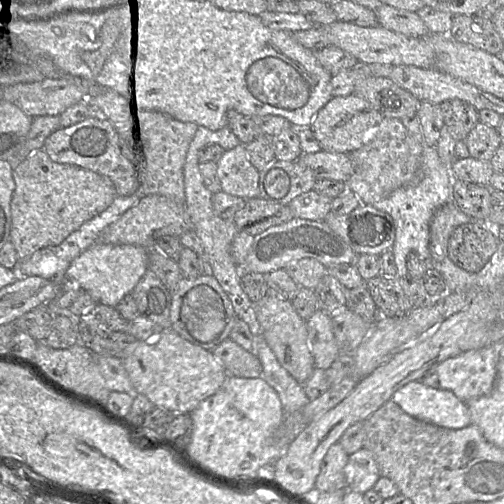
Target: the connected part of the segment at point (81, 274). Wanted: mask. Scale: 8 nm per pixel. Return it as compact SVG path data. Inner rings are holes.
M96 242L75 258L66 271L66 280L78 284L99 303L115 307L149 270L149 250L137 245L112 245Z

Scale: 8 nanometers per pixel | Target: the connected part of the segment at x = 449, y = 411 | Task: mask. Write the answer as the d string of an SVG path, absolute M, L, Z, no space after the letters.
M418 380L398 389L391 399L409 416L438 427L461 429L471 424L465 402L449 390L432 388Z

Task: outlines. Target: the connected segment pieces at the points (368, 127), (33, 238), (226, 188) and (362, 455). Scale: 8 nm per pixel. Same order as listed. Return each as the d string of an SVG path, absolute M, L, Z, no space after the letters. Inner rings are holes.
M351 94L333 97L313 119L310 129L321 150L335 153L351 153L370 142L383 116L362 97Z
M43 150L34 151L13 169L15 189L11 199L11 231L9 241L14 245L19 261L36 251L61 244L86 221L106 210L117 197L112 181L93 171L51 160Z
M244 144L225 151L217 165L222 191L243 199L259 197L260 171L251 163Z
M361 448L349 455L344 467L344 476L347 490L364 494L372 489L381 477L374 454L366 448Z

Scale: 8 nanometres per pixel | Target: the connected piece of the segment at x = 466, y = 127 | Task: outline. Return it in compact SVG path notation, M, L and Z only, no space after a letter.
M450 99L440 105L444 126L456 141L464 141L472 128L479 122L478 111L469 103Z

